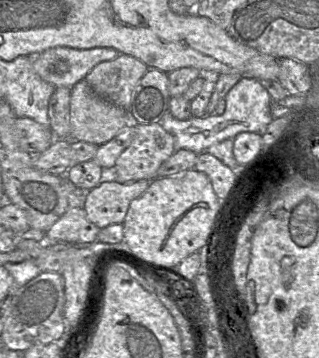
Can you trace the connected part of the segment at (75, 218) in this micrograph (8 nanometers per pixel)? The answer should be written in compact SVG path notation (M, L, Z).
M71 207L45 232L47 243L92 243L100 228L86 216L83 207Z

